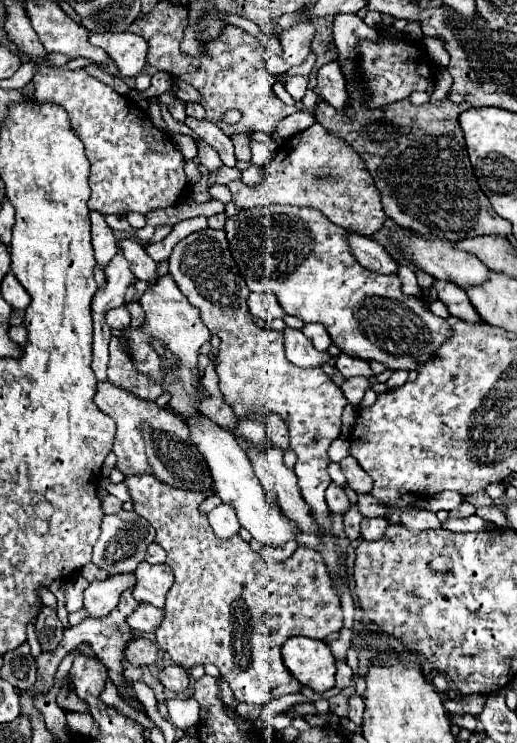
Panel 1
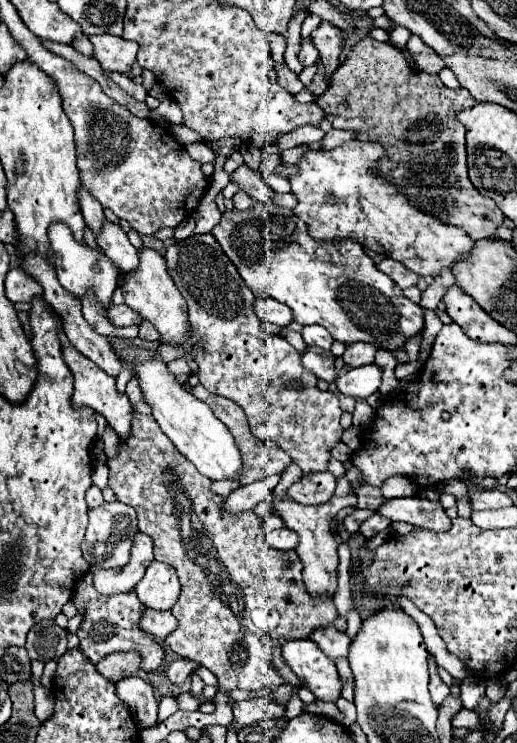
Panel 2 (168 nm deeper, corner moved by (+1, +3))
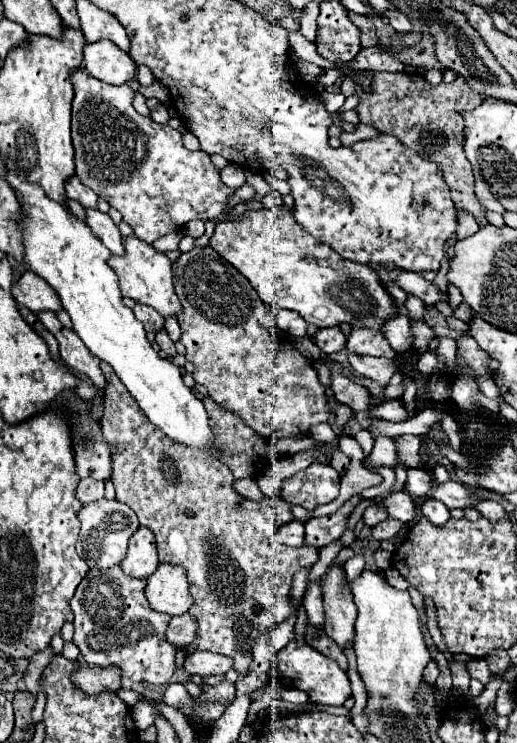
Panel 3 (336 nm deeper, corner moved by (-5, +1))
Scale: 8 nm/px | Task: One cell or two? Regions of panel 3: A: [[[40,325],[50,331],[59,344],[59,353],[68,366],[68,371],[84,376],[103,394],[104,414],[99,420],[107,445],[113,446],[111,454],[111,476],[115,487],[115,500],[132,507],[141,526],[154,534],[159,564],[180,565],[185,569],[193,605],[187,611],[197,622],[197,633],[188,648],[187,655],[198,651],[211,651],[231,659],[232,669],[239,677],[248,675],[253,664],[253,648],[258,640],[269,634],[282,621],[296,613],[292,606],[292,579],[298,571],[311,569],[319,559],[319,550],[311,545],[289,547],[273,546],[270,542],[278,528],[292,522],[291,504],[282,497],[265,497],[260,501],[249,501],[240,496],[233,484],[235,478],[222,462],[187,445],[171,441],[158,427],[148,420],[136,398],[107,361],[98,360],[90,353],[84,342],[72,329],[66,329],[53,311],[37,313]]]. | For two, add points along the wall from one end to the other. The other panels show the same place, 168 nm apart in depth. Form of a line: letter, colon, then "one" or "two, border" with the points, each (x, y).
A: two, border (99, 360), (99, 368), (107, 382), (103, 394)

